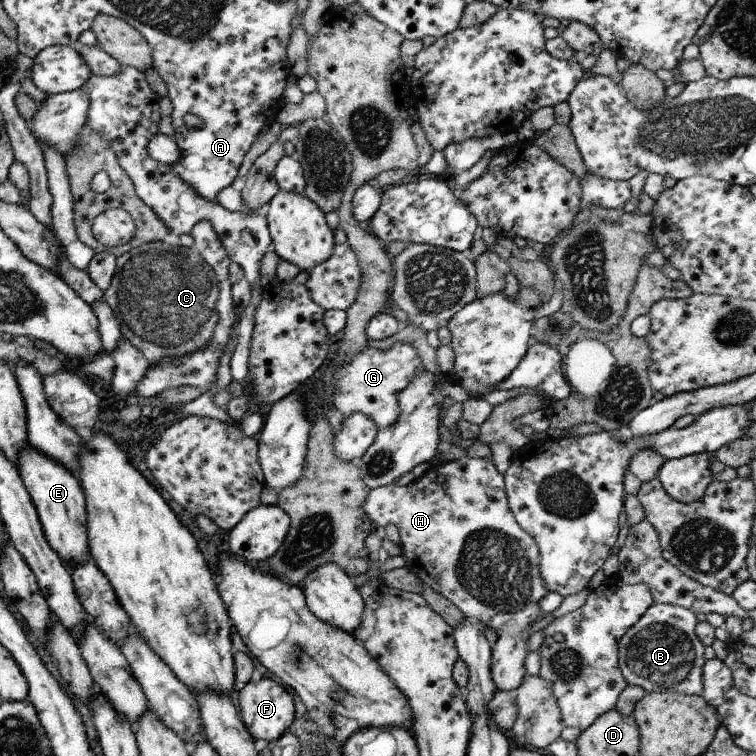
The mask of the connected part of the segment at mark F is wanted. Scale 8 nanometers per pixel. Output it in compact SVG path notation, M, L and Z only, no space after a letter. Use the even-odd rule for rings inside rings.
M261 678L258 682L248 681L238 692L246 730L255 738L267 740L270 744L278 740L294 720L294 701L292 694L281 684L270 678Z

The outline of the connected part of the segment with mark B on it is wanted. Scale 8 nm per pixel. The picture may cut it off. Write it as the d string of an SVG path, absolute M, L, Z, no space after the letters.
M654 603L619 640L619 667L629 685L640 685L646 693L680 691L700 696L703 691L704 644L696 636L696 613L668 603Z

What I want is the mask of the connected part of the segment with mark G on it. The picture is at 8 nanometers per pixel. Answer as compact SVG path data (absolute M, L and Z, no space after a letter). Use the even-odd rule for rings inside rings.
M406 343L395 344L386 351L379 351L368 346L362 354L355 355L352 362L343 363L338 368L338 373L333 379L335 382L333 406L340 410L344 417L364 413L364 416L374 421L378 430L388 428L399 417L398 393L408 386L414 375L426 371L426 368L417 350Z

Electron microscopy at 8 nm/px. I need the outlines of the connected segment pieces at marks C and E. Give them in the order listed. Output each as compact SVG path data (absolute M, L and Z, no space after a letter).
M170 232L162 241L146 243L130 249L117 257L116 274L103 298L114 311L124 338L128 339L149 360L150 364L160 363L162 358L181 359L194 351L209 347L214 327L219 321L215 302L219 295L214 269L204 260L198 250L182 248L180 237Z
M30 444L21 450L19 466L16 468L36 507L44 536L50 548L61 558L62 563L69 569L70 565L79 565L85 560L91 560L88 524L86 524L88 506L84 502L85 491L76 474L72 474L52 457L47 457L40 450L32 448Z

